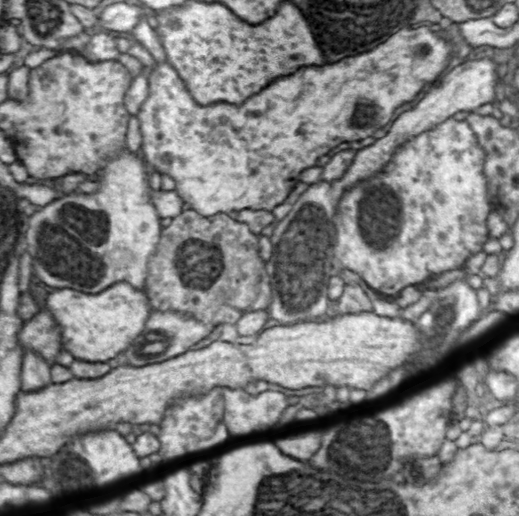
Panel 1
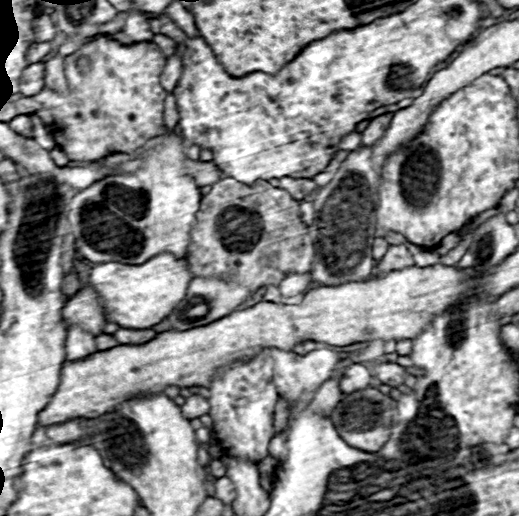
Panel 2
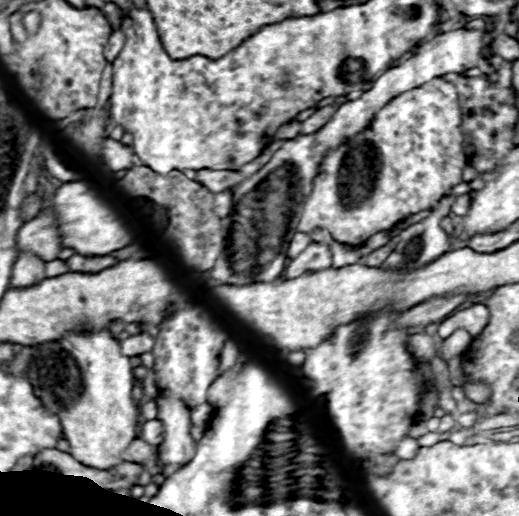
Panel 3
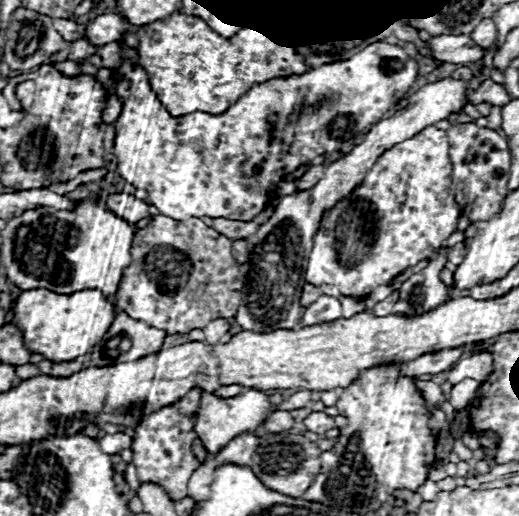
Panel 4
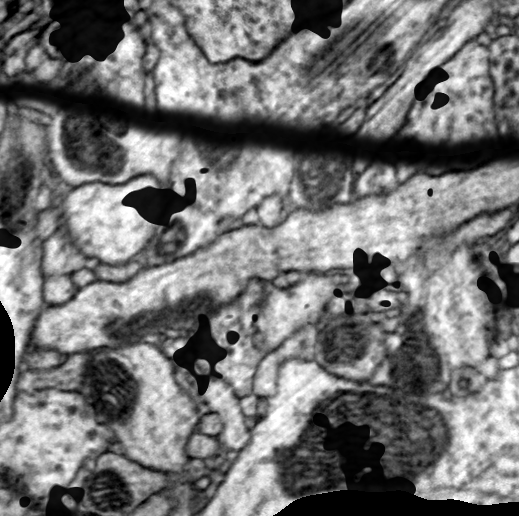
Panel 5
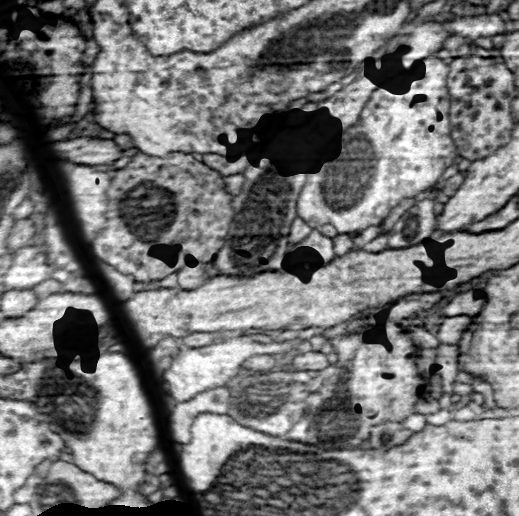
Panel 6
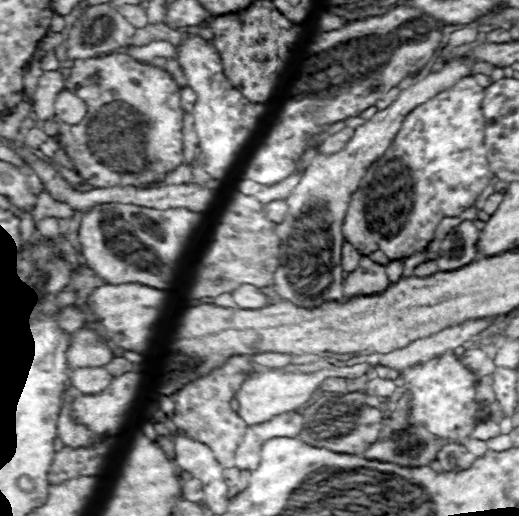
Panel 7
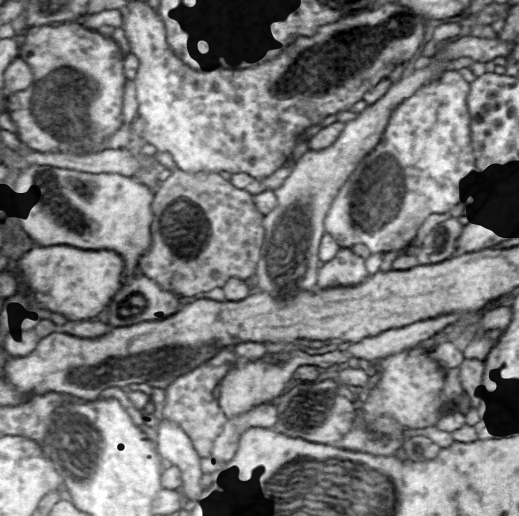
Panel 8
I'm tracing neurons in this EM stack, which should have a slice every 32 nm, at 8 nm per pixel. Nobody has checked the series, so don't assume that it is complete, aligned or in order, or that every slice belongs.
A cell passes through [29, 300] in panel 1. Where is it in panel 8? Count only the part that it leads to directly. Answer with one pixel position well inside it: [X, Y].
[4, 287]

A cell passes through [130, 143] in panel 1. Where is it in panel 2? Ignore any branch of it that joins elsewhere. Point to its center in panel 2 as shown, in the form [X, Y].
[170, 116]

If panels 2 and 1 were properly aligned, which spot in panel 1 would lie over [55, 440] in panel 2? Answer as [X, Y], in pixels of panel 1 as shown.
[8, 478]

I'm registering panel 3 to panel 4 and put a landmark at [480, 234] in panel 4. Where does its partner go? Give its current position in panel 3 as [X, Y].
[484, 186]

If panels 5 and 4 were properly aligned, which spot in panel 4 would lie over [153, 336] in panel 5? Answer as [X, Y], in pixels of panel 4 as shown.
[91, 431]

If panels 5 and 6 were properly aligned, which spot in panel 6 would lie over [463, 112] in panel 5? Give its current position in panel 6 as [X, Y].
[417, 117]

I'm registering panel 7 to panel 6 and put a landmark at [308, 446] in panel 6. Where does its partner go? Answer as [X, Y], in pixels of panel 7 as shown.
[385, 466]

